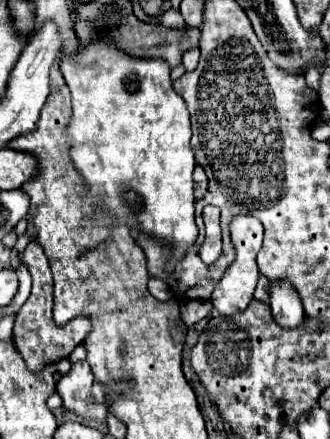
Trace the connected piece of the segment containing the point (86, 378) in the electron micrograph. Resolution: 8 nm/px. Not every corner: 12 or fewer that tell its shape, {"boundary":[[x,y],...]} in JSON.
{"boundary":[[88,361],[72,363],[58,395],[74,415],[106,421]]}

